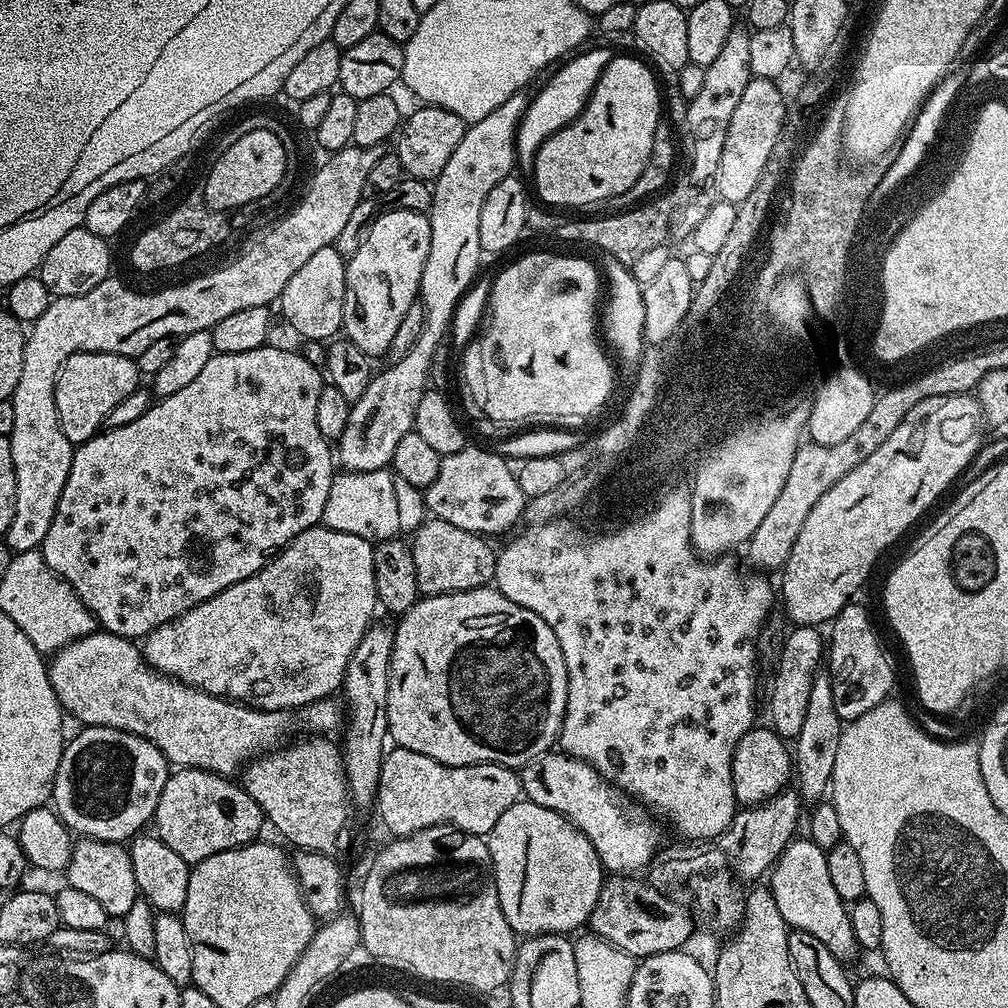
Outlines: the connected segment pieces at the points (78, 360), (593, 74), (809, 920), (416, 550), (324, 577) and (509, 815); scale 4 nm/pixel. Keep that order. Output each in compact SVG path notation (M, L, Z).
M79 352L60 368L56 379L56 409L62 434L70 438L73 446L84 444L104 428L106 414L128 397L141 383L142 373L131 356L119 356L109 352Z
M606 48L583 52L569 57L560 66L562 68L557 67L556 74L536 96L531 97L528 108L520 120L519 130L516 132L517 165L521 173L530 174L532 172L537 150L542 142L568 125L584 109L585 102L588 100L589 94L593 92L602 70L609 64L614 55L612 50L609 51Z
M793 838L770 869L772 897L774 902L778 902L778 911L789 929L814 934L814 938L819 938L830 954L842 962L847 961L847 956L857 951L858 945L854 930L850 930L846 902L838 898L838 890L834 890L830 882L830 870L826 870L827 851L810 838L800 839Z
M425 520L410 540L420 596L450 594L491 585L496 574L497 549L488 544L491 543L478 532L461 530L459 526L450 526L450 522L445 520Z
M325 526L302 530L302 534L293 538L291 544L275 558L269 560L262 570L258 570L253 576L242 582L234 582L234 586L214 594L214 598L186 610L186 614L174 617L170 622L154 629L149 636L143 637L144 659L159 672L165 672L168 676L181 680L183 684L201 688L202 691L222 696L225 700L243 702L252 705L253 708L264 708L267 712L299 710L305 708L307 704L335 697L341 691L346 666L350 662L358 642L362 642L362 634L366 634L368 625L373 623L375 617L372 615L378 612L378 597L374 586L373 547L373 542L366 538L360 538L352 533L340 533L338 530Z
M521 799L510 806L510 810L506 810L498 822L494 822L486 839L492 859L492 873L496 876L498 902L513 932L521 937L545 936L551 932L572 934L575 928L583 924L585 927L591 921L598 894L606 879L606 869L586 834L578 831L562 814Z

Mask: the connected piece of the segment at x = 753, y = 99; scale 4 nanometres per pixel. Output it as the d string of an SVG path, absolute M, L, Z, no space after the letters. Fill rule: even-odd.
M752 78L742 90L742 98L738 98L738 106L734 106L734 118L730 118L726 146L722 146L722 166L716 179L719 199L740 205L764 178L770 150L774 150L774 142L778 142L786 128L786 107L780 86L775 80Z

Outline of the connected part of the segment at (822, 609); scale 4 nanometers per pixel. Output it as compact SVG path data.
M961 394L958 396L930 396L922 398L922 402L918 402L918 406L914 406L914 410L910 410L910 414L906 414L906 418L894 430L894 434L890 434L890 438L886 438L886 442L882 442L882 446L878 446L878 450L874 450L874 454L870 454L870 458L866 458L866 462L856 464L850 470L850 474L846 474L846 478L838 478L838 482L834 482L834 486L830 486L830 490L826 490L826 494L822 494L822 498L818 498L818 502L814 504L814 510L810 510L810 514L806 514L806 522L802 522L802 530L798 530L798 538L794 538L794 550L790 550L790 558L786 558L782 569L780 584L778 580L778 596L784 599L784 612L793 621L796 626L824 626L837 616L843 608L853 599L852 596L864 583L868 580L868 575L872 572L872 567L876 564L876 559L951 486L952 480L959 481L962 473L976 459L976 454L982 445L980 438L980 428L982 429L982 417L980 414L980 404L976 401L975 395Z

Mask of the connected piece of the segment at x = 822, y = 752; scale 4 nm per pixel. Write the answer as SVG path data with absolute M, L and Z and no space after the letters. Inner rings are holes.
M818 672L810 688L809 705L806 706L805 721L792 746L793 769L796 775L796 790L806 804L819 803L831 787L835 755L841 742L844 722L834 707L832 680L826 672Z

